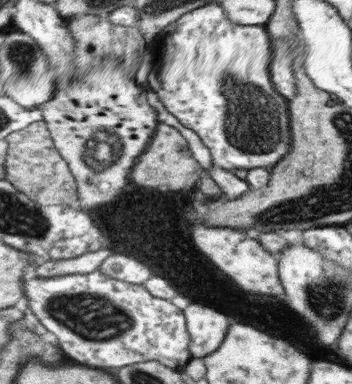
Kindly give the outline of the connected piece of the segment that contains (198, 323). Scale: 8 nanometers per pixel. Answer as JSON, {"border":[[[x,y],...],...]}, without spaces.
{"border":[[[191,302],[183,310],[190,335],[190,358],[204,357],[214,351],[230,325],[230,317],[218,313],[214,308]]]}

